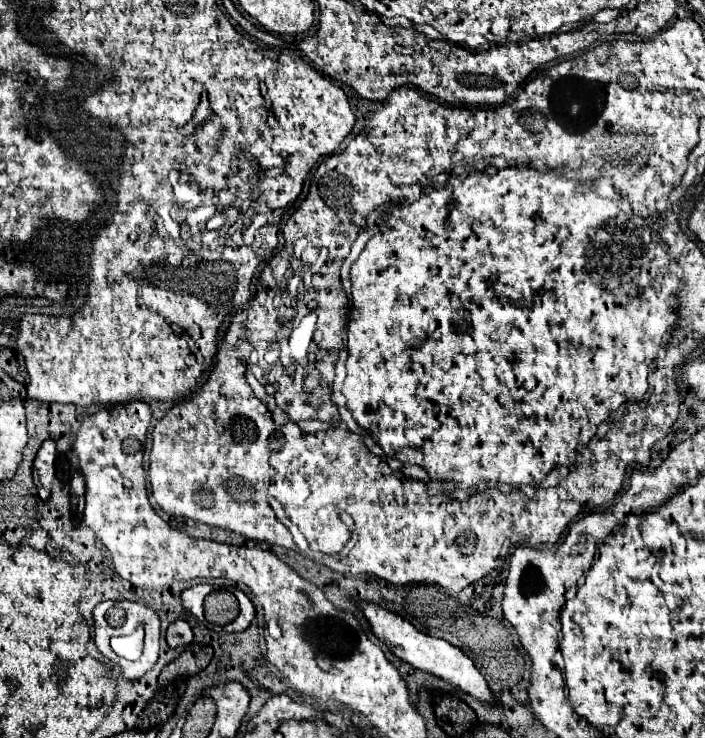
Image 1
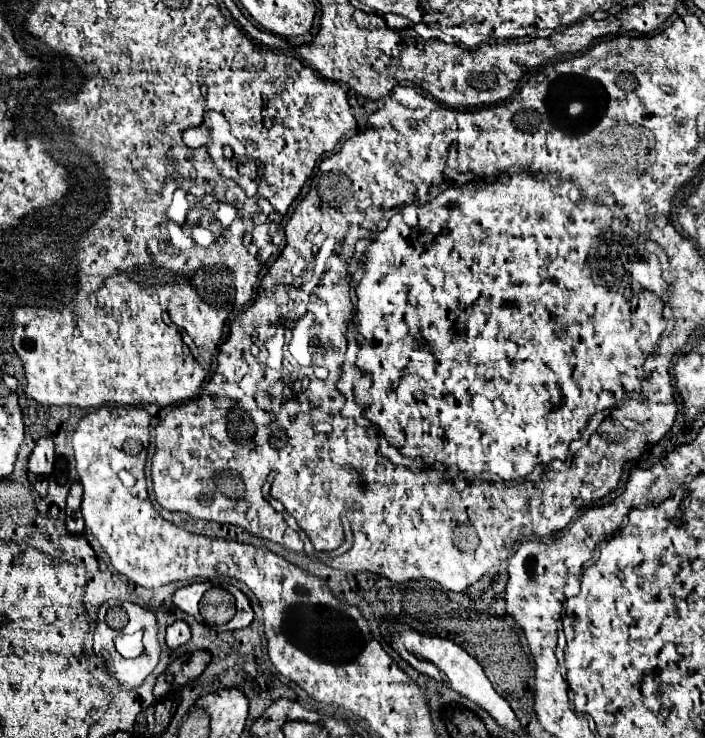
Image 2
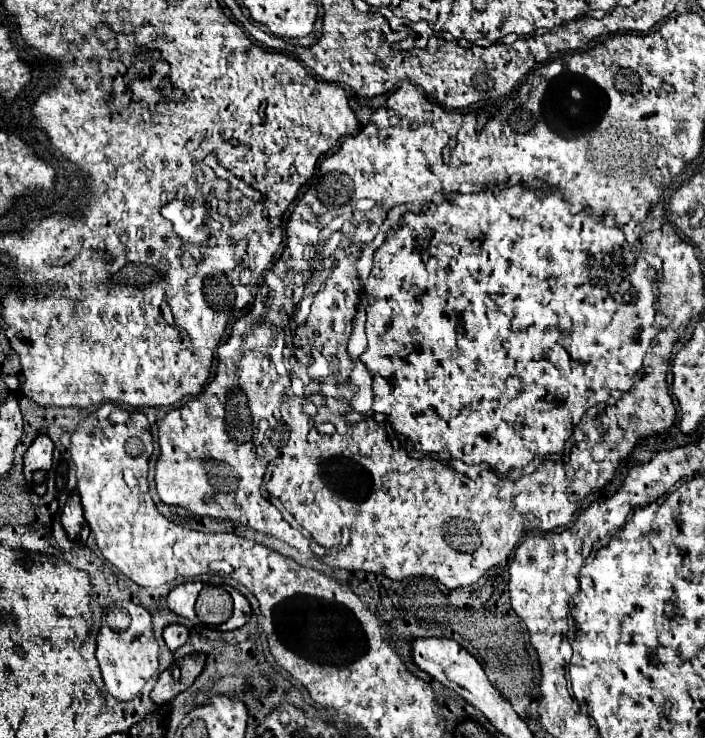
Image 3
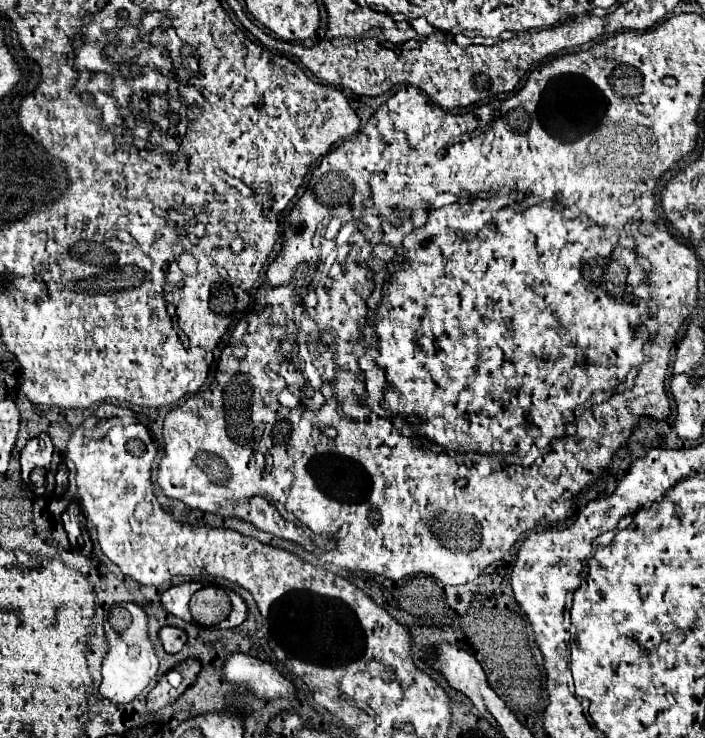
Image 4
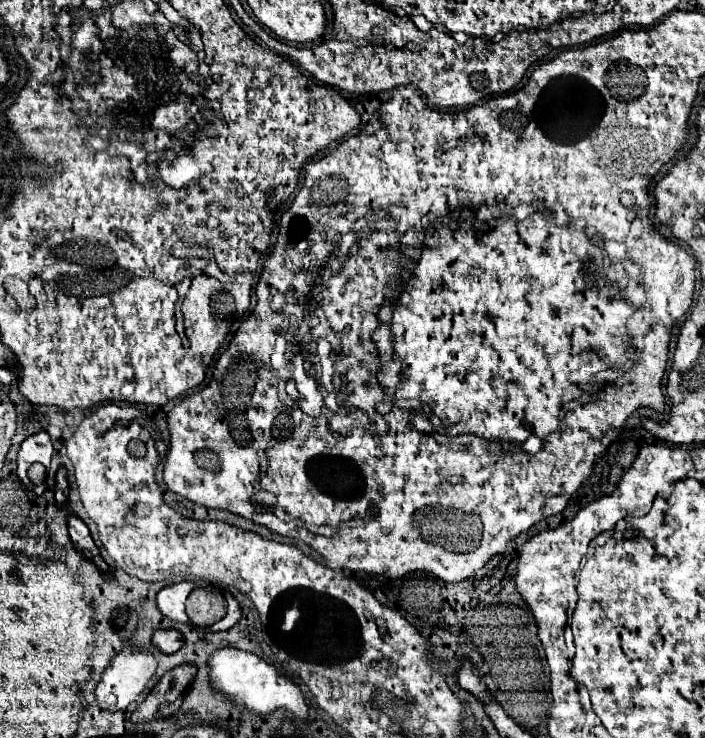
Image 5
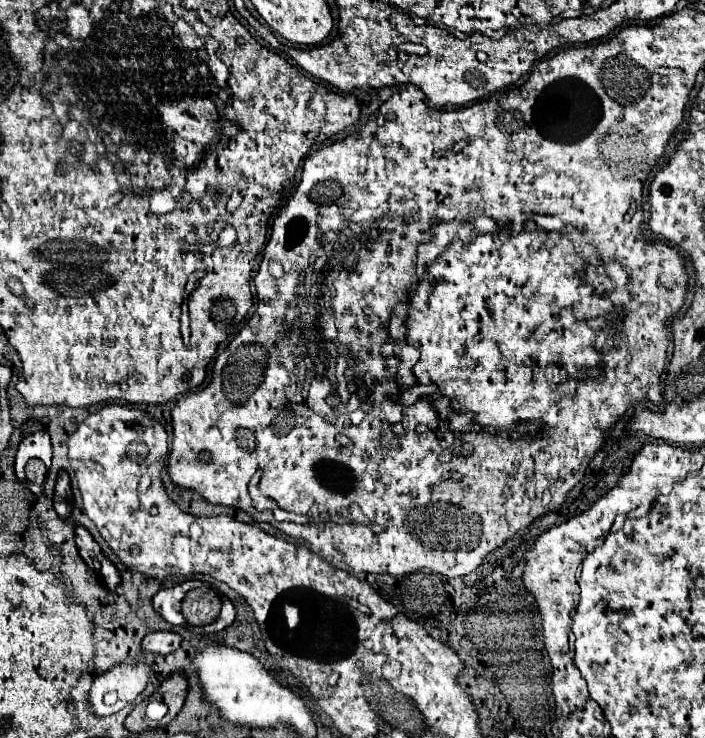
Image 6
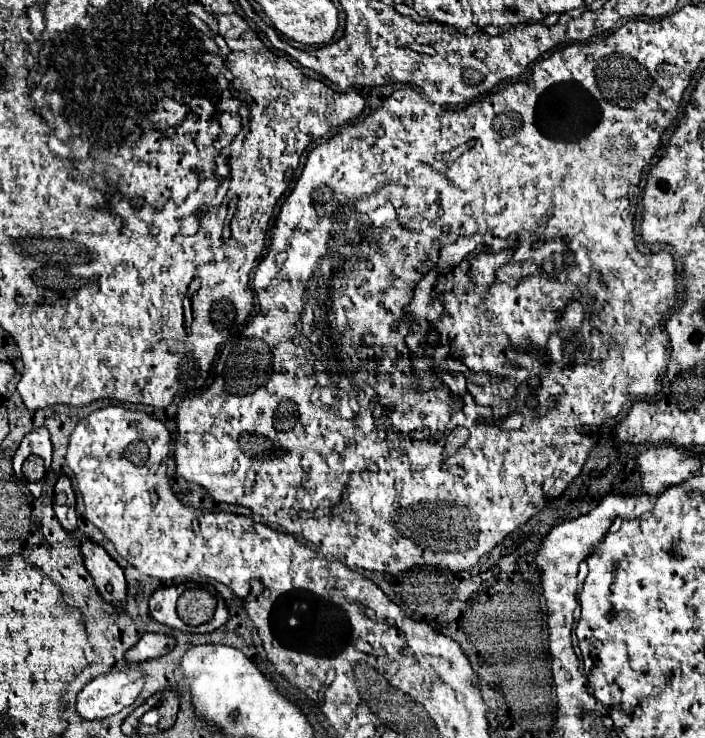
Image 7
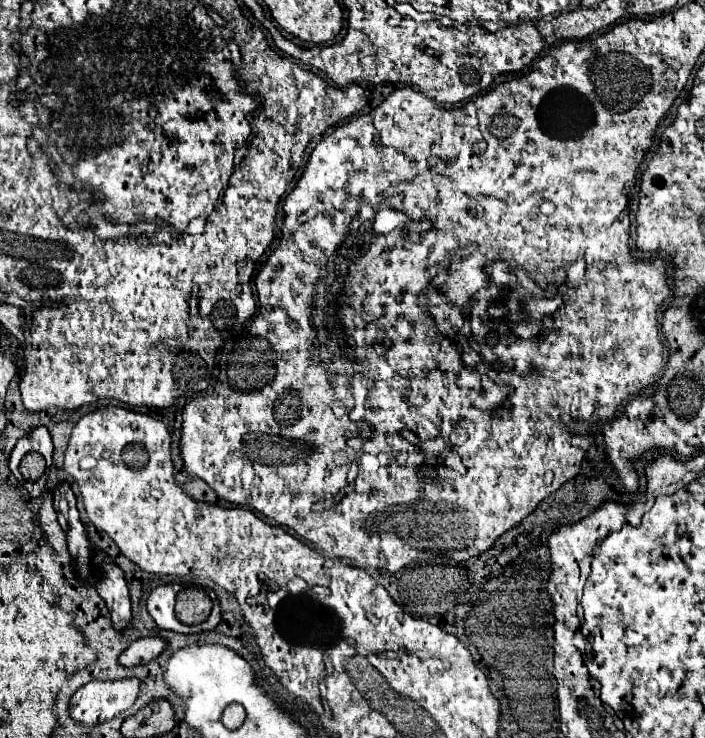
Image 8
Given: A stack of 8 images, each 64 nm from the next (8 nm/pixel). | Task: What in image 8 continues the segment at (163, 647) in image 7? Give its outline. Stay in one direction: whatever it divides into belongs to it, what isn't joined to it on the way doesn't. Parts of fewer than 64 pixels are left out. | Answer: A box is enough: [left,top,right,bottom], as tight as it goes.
[118,636,166,668]

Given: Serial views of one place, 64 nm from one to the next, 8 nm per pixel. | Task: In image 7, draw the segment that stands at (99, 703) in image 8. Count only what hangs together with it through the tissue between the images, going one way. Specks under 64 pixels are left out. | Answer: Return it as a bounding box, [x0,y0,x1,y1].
[76,672,144,720]

